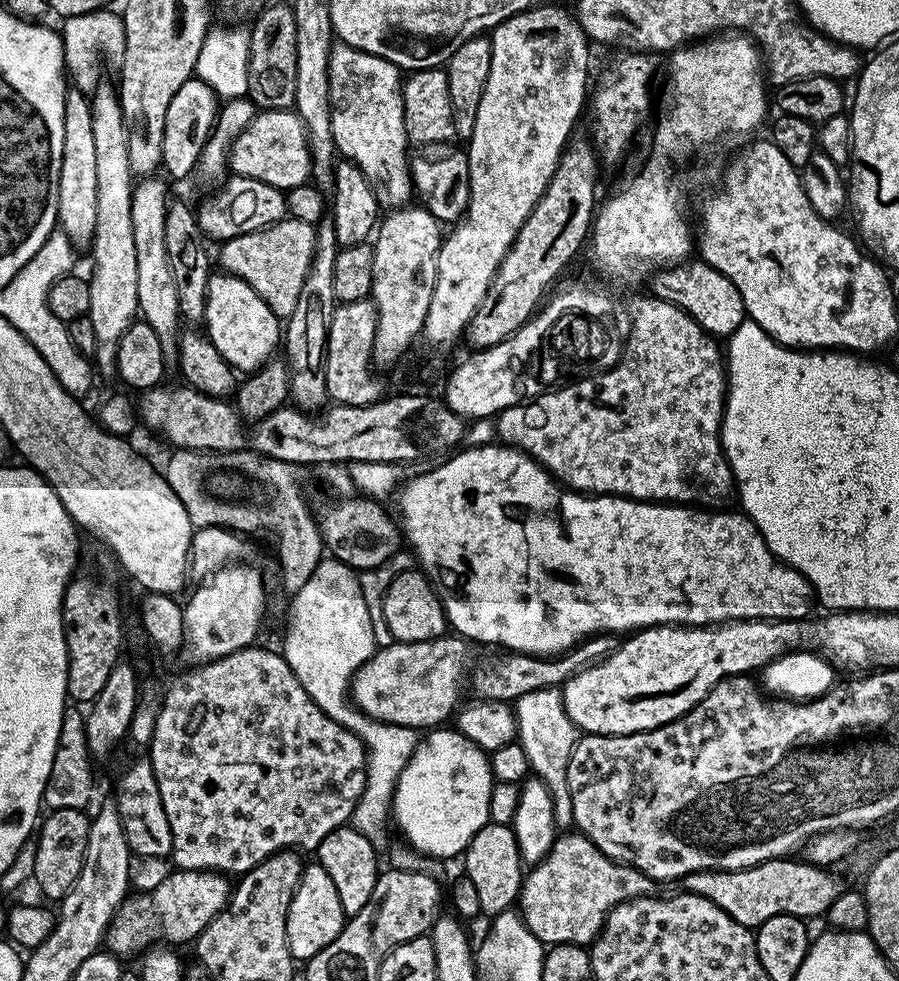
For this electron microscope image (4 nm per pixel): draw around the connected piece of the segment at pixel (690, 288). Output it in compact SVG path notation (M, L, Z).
M692 258L675 266L661 267L655 275L651 277L651 280L653 279L651 295L657 300L670 302L686 314L690 314L690 318L697 320L705 332L713 338L732 336L734 330L738 330L738 326L742 326L746 319L742 294L738 294L738 286L734 286L734 282L726 278L726 274L714 270L714 266L705 264L699 258Z

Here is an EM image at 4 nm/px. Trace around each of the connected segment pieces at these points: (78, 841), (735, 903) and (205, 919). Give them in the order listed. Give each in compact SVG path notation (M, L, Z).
M78 808L74 810L51 809L39 825L38 835L34 840L36 853L34 854L32 880L40 887L41 894L49 896L53 902L63 900L64 895L70 890L70 886L74 886L74 882L82 870L91 825L89 813Z
M796 858L767 860L758 866L733 872L691 872L684 876L682 888L685 892L710 898L714 906L726 910L734 922L753 930L766 922L766 918L774 918L779 912L801 918L823 917L830 902L834 902L842 890L839 878L827 867L792 859Z
M172 870L172 873L161 882L157 888L152 888L149 892L144 892L141 896L129 895L120 909L116 911L116 916L112 920L112 925L108 928L106 937L107 951L117 958L132 956L143 953L145 950L159 945L161 942L171 942L173 945L184 944L195 941L206 926L220 911L228 904L228 897L232 894L233 885L228 884L229 877L218 872L199 872L198 870Z

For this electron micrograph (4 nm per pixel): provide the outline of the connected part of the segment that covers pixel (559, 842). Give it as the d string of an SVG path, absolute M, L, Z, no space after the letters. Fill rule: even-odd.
M569 830L568 833L557 835L556 841L550 846L544 859L531 865L523 877L520 894L518 897L518 911L523 916L526 926L541 944L551 946L553 944L579 944L591 945L596 935L602 930L604 919L614 910L616 904L623 900L632 900L635 896L647 896L650 892L650 881L645 872L639 872L628 864L618 864L602 854L598 846L590 838L586 838L581 832Z

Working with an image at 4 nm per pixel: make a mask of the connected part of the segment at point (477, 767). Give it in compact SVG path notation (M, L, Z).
M452 726L423 733L392 795L391 819L420 852L459 857L469 842L490 823L490 790L494 783L489 753Z

